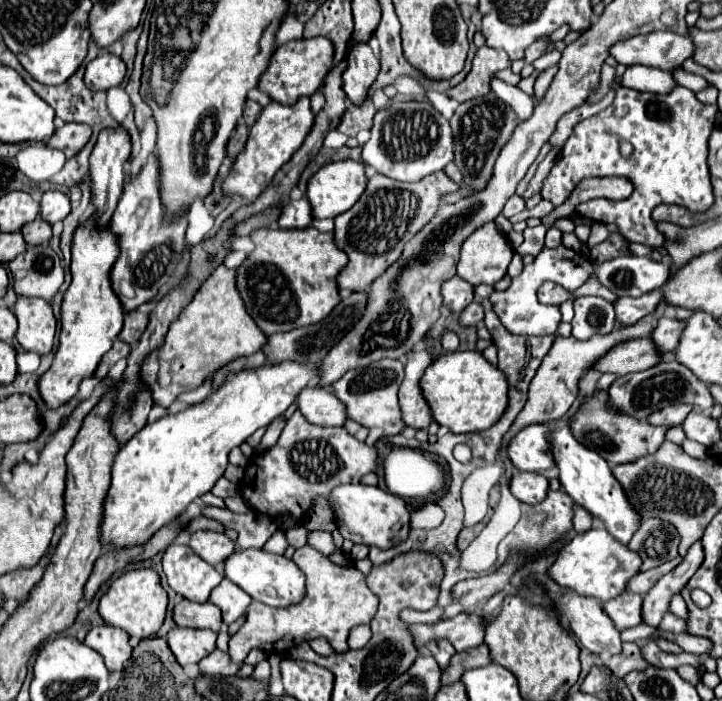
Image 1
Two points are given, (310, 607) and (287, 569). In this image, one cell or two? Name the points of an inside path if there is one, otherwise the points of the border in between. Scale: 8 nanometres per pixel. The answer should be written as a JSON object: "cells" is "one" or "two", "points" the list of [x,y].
{"cells":"two","points":[[253,600],[265,603],[273,608],[286,608],[301,602],[305,597],[305,575],[292,559]]}

